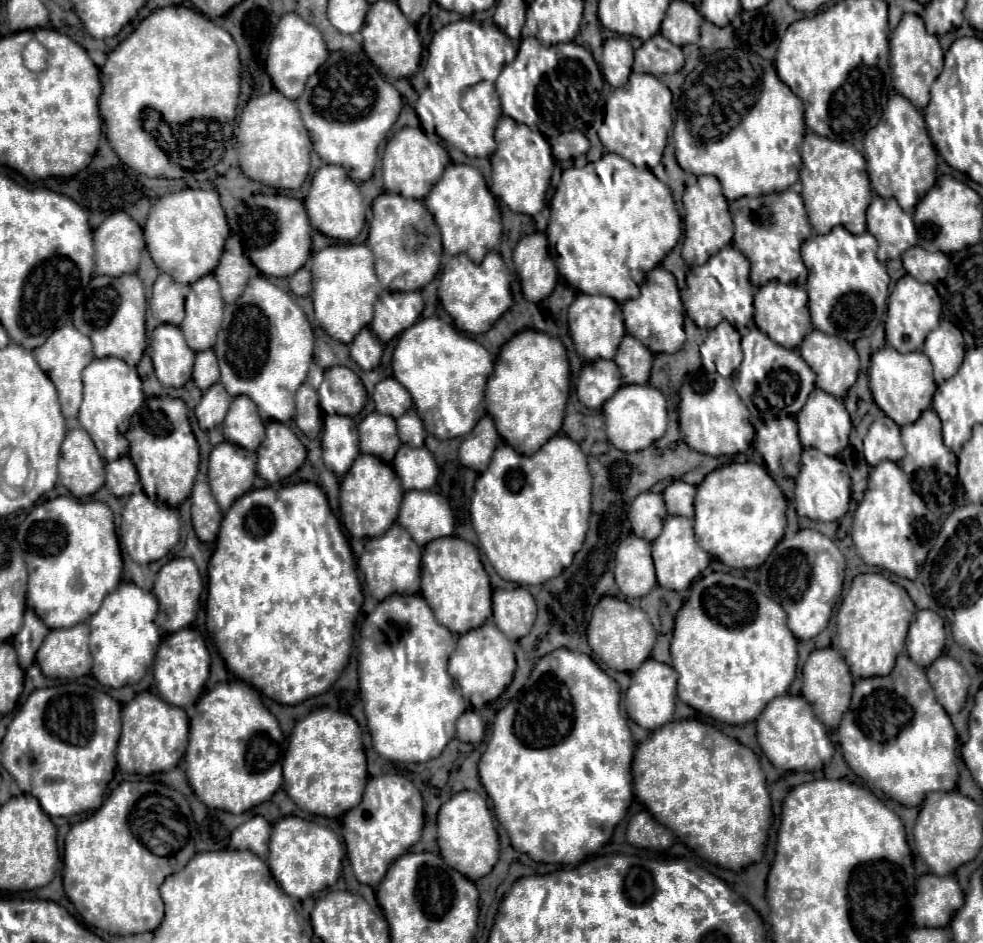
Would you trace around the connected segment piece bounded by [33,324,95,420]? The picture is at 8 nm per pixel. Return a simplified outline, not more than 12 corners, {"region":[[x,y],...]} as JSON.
{"region":[[67,324],[35,348],[63,416],[77,418],[91,340]]}

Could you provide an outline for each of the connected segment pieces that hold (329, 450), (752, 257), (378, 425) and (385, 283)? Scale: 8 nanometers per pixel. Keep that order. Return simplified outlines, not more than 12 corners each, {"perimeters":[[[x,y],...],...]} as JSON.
{"perimeters":[[[327,416],[321,448],[343,476],[359,454],[355,422]],[[789,188],[729,204],[753,286],[805,286],[813,232]],[[371,412],[359,422],[359,446],[391,464],[401,446],[395,420]],[[375,198],[365,246],[381,288],[437,276],[441,234],[421,200]]]}

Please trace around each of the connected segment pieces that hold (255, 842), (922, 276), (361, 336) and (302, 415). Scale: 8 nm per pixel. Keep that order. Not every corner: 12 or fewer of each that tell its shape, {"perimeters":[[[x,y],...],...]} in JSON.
{"perimeters":[[[263,816],[233,830],[231,848],[269,854],[271,824]],[[913,246],[903,266],[913,278],[935,284],[947,276],[949,258]],[[369,328],[349,344],[363,370],[373,370],[383,356],[383,344]],[[309,384],[297,390],[297,428],[317,438],[324,418],[319,392]]]}

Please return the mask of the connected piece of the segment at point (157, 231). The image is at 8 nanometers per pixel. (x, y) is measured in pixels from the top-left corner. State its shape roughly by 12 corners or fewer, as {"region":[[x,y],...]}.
{"region":[[215,190],[153,204],[143,232],[181,284],[211,274],[229,236]]}

